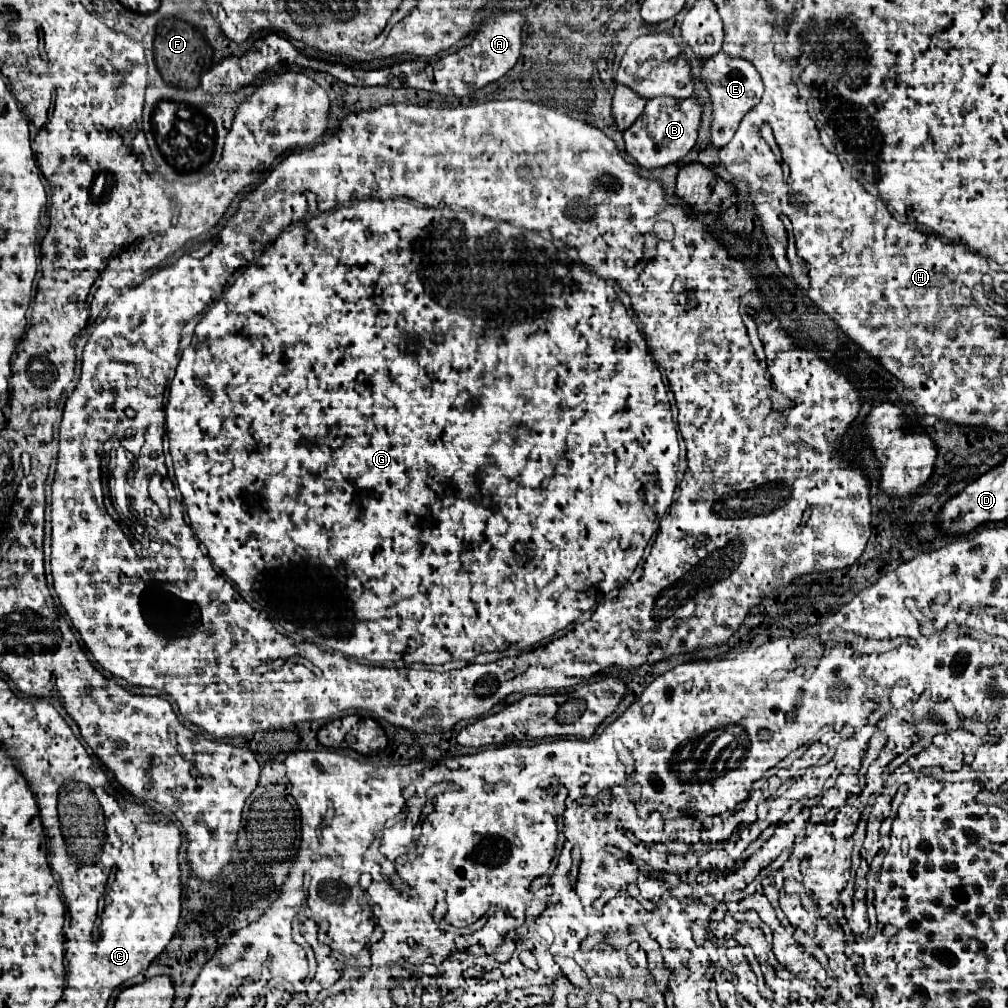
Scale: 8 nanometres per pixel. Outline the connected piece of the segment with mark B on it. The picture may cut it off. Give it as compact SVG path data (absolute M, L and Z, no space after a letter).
M696 97L648 99L644 113L634 121L632 127L624 131L626 151L644 169L656 169L666 167L670 163L678 163L696 145L700 121L702 121L702 107Z

